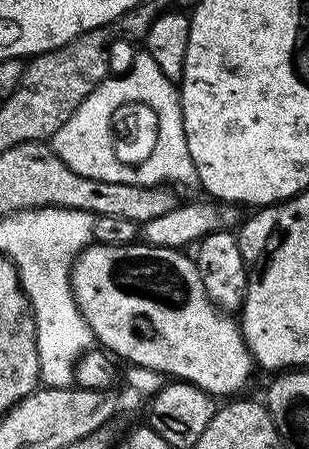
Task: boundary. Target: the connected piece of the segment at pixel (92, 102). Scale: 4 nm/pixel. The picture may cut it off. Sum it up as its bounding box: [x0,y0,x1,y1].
[54,51,184,187]

